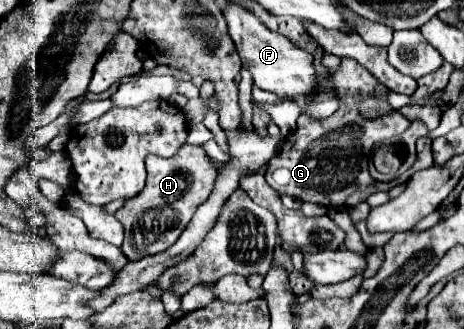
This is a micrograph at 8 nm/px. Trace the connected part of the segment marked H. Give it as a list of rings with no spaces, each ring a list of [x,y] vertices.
[[[185,144],[173,158],[159,158],[155,154],[147,156],[145,168],[145,190],[137,198],[127,200],[123,208],[115,212],[115,218],[119,218],[119,222],[125,226],[121,252],[127,256],[127,260],[139,260],[147,254],[167,250],[167,246],[171,246],[187,228],[197,206],[201,206],[209,198],[215,178],[219,174],[219,168],[211,162],[205,150],[191,144]]]

